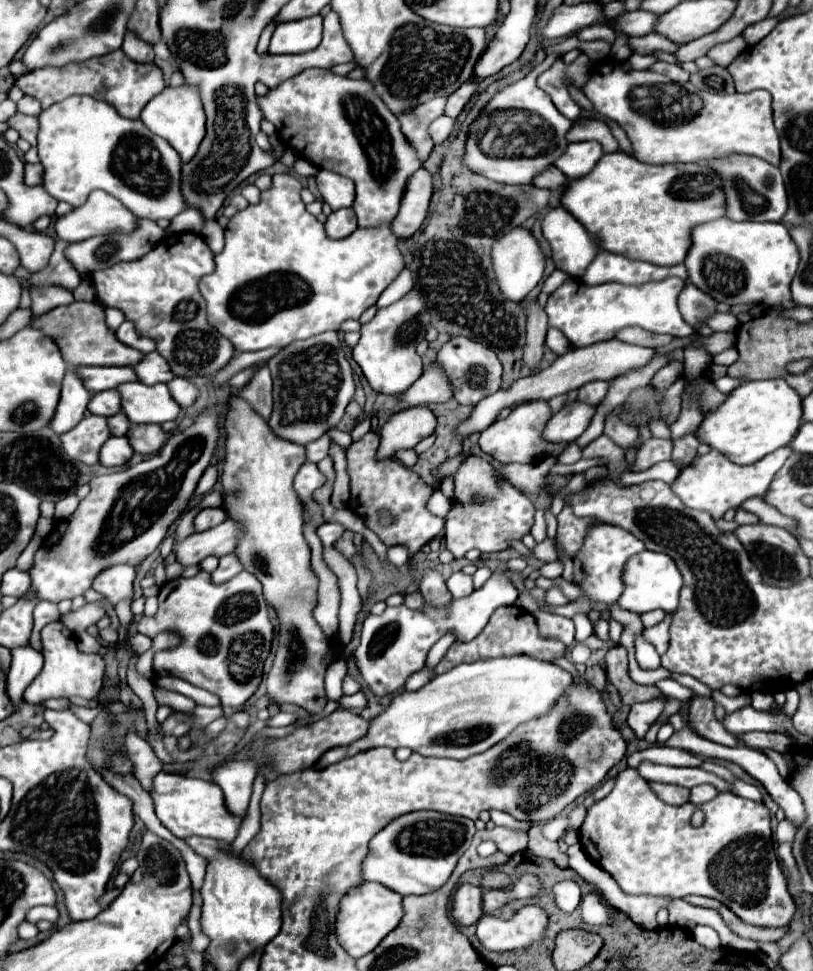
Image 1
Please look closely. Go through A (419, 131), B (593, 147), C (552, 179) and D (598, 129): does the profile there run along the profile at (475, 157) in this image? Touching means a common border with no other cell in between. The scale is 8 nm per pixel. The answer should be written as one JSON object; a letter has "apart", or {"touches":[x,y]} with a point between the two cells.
{"A":"apart","B":{"touches":[561,153]},"C":{"touches":[540,172]},"D":{"touches":[567,131]}}

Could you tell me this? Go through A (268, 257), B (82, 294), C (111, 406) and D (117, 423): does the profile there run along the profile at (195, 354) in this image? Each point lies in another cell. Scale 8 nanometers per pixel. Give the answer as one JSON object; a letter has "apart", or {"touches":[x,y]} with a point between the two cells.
{"A":{"touches":[206,307]},"B":{"touches":[93,288]},"C":"apart","D":"apart"}

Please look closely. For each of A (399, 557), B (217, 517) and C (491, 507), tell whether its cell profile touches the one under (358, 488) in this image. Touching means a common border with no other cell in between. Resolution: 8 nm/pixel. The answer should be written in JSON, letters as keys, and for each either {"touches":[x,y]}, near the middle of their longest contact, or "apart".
{"A":{"touches":[404,547]},"B":"apart","C":{"touches":[443,529]}}

